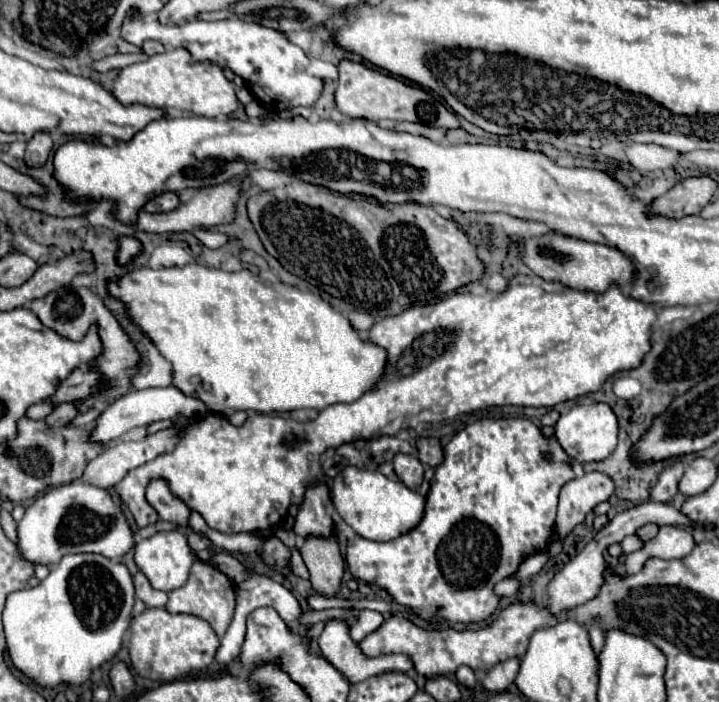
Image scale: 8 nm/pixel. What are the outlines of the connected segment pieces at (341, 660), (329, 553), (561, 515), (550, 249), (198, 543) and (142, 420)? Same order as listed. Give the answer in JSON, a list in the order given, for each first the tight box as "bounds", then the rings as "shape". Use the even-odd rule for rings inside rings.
[{"bounds":[318,621,412,683],"shape":[[[330,621],[322,635],[318,637],[318,645],[324,657],[336,665],[336,669],[350,681],[358,683],[372,675],[384,671],[410,671],[412,659],[408,655],[382,655],[382,657],[366,657],[360,647],[350,639],[348,625],[344,621]]]},{"bounds":[300,533,344,597],"shape":[[[336,533],[328,537],[306,537],[304,545],[300,547],[300,555],[310,571],[314,589],[326,597],[332,597],[340,589],[344,575],[344,559]]]},{"bounds":[556,473,614,539],"shape":[[[584,473],[568,481],[560,491],[556,533],[560,539],[566,539],[568,533],[584,523],[584,517],[602,501],[614,495],[614,481],[606,473]]]},{"bounds":[520,233,634,293],"shape":[[[546,233],[540,237],[524,237],[520,245],[520,259],[538,277],[546,281],[560,281],[562,285],[568,285],[580,291],[604,293],[612,283],[616,285],[632,283],[632,277],[634,277],[632,263],[616,247],[588,243],[574,237],[558,235],[558,233]]]},{"bounds":[184,529,210,561],"shape":[[[184,529],[184,533],[186,533],[186,537],[188,537],[188,543],[192,545],[192,549],[198,553],[198,559],[202,559],[202,561],[208,561],[208,557],[210,557],[210,541],[208,541],[206,537],[198,535],[198,533],[192,533],[192,531],[188,531],[188,529]]]},{"bounds":[92,387,206,443],"shape":[[[164,387],[164,389],[142,389],[142,391],[130,391],[124,397],[116,399],[96,421],[92,431],[92,441],[108,443],[120,439],[126,431],[134,427],[148,427],[150,423],[162,421],[162,419],[176,419],[176,417],[202,417],[206,415],[206,405],[190,395],[184,395],[178,387]]]}]

